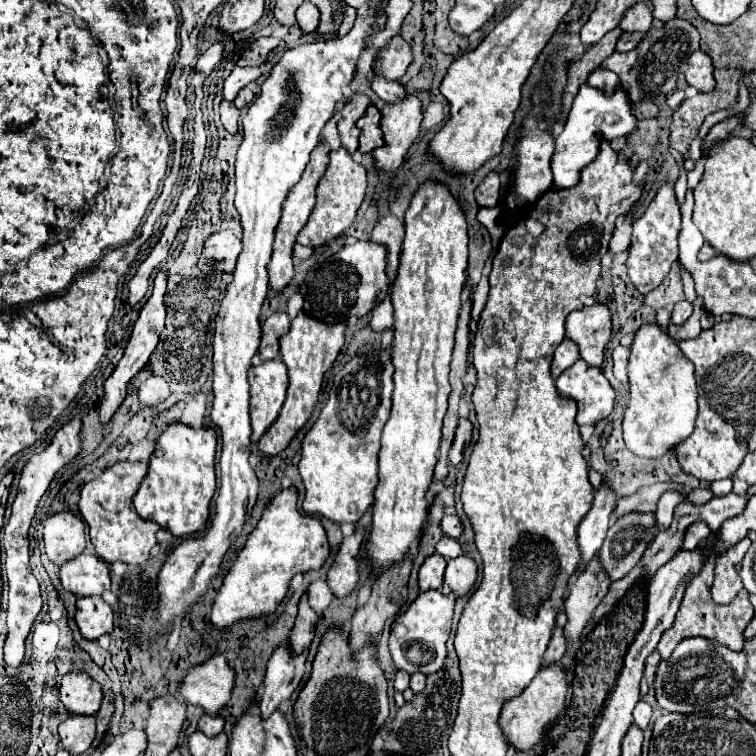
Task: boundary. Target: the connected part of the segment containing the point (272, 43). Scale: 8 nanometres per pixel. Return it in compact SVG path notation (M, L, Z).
M259 37L251 47L247 47L243 51L243 55L239 57L237 65L239 67L259 67L267 61L267 55L279 45L279 39L275 37Z

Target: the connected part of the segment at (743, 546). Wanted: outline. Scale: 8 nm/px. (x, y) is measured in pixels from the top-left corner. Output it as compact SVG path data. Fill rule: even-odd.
M745 537L745 541L739 541L735 547L727 549L722 556L717 558L715 581L713 581L713 599L717 603L733 601L733 597L743 589L741 577L735 571L735 565L743 559L749 545L751 545L751 541L749 541L749 537Z

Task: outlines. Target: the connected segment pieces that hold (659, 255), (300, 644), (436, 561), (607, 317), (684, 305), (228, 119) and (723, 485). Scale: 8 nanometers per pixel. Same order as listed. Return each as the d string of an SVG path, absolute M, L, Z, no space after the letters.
M665 183L657 191L655 199L651 201L651 205L643 213L643 217L633 223L629 257L627 257L627 275L639 293L647 295L649 291L653 291L663 281L663 277L669 273L673 261L677 261L679 229L681 229L681 211L679 211L679 205L677 205L677 199L673 193L673 185Z
M303 595L299 603L299 615L295 621L295 627L289 637L289 649L293 655L307 653L313 637L315 637L315 623L317 623L317 613L309 607L307 595Z
M433 553L431 557L427 557L419 569L419 577L417 577L419 589L421 591L439 589L443 575L445 575L445 565L447 565L447 561L443 557L439 557L439 553Z
M593 303L571 311L565 321L565 337L579 347L581 359L587 365L601 367L605 345L611 339L611 313L607 305Z
M679 301L679 303L675 305L673 313L671 313L671 321L673 321L675 325L681 325L681 323L685 323L685 321L689 319L691 313L693 313L693 305L691 305L689 301Z
M229 101L221 103L221 123L229 133L237 133L239 115L241 115L241 111L233 103L229 103Z
M731 478L717 480L711 483L710 489L713 491L716 497L722 497L727 493L730 493L733 489L733 483Z

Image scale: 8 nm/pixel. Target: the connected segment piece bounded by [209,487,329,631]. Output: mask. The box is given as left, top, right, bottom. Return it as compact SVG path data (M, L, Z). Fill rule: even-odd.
M295 487L283 489L275 499L267 503L257 527L249 533L243 549L239 549L237 559L225 575L223 585L213 601L213 611L209 617L213 629L225 631L243 619L273 615L279 603L285 599L289 581L295 573L323 567L325 559L329 557L325 529L321 527L319 519L301 515L295 503Z

